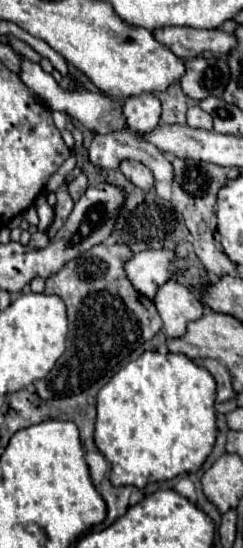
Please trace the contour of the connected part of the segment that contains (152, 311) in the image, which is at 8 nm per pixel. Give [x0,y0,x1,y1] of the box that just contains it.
[35,244,163,398]

